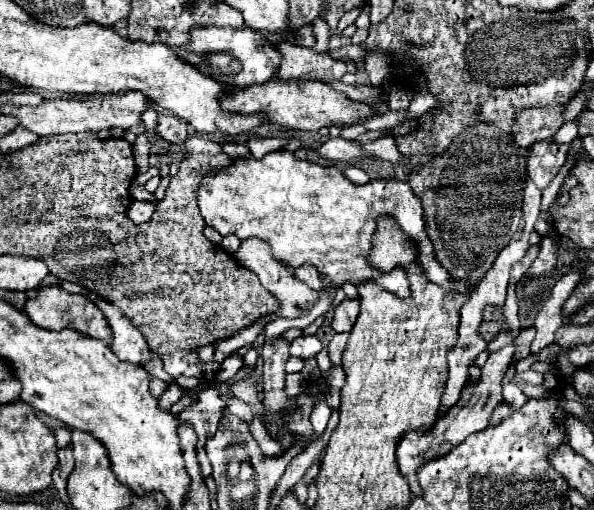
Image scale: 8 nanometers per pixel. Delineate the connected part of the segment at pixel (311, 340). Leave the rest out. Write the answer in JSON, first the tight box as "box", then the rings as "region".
{"box":[290,335,322,359],"region":[[[304,335],[290,342],[290,356],[307,359],[315,357],[322,350],[322,343],[316,335]]]}

